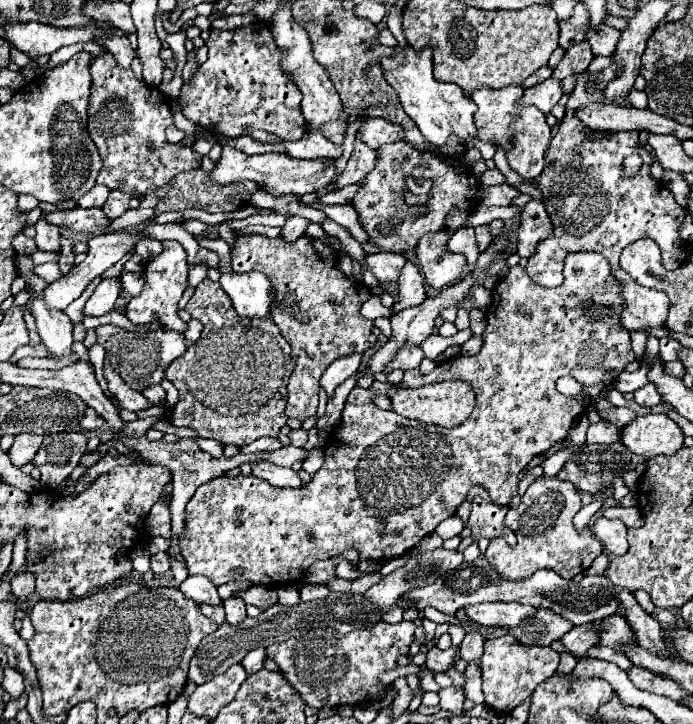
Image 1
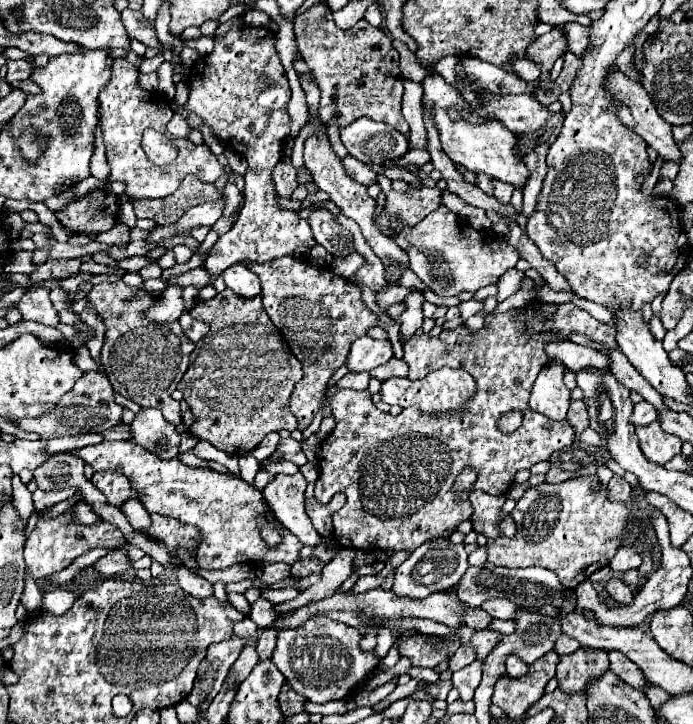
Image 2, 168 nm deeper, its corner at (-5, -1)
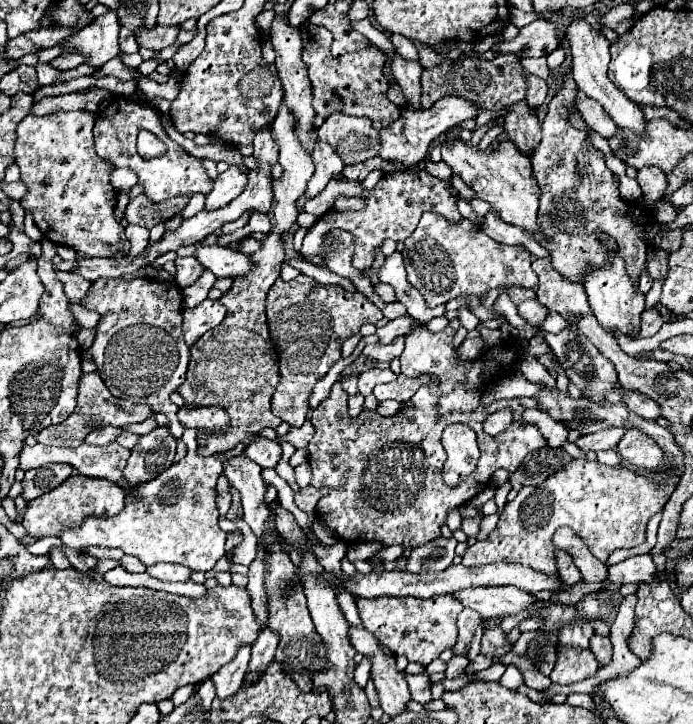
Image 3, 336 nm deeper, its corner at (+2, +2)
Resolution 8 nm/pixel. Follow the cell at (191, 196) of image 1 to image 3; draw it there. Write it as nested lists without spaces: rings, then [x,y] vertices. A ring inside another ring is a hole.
[[[140,193],[138,197],[134,197],[128,203],[128,207],[126,207],[126,219],[132,225],[142,225],[146,229],[152,229],[154,225],[164,223],[170,217],[178,215],[186,207],[188,201],[190,201],[190,195],[188,197],[186,195],[176,195],[172,199],[154,203],[144,193]]]

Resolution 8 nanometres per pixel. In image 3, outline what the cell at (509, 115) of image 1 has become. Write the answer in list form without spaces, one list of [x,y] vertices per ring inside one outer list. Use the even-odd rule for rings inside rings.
[[[392,35],[392,43],[396,47],[396,53],[402,55],[404,59],[410,59],[410,61],[418,61],[418,49],[414,45],[414,41],[402,37],[402,35]]]

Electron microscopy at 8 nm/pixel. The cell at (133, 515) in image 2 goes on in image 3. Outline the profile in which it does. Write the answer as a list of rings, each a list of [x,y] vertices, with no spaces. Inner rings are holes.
[[[72,475],[56,489],[44,493],[42,497],[30,501],[26,515],[22,519],[22,525],[26,527],[28,535],[42,539],[48,535],[60,535],[64,529],[76,529],[84,523],[88,515],[96,517],[112,517],[120,513],[126,505],[126,495],[118,485],[106,479],[90,479],[84,475]]]

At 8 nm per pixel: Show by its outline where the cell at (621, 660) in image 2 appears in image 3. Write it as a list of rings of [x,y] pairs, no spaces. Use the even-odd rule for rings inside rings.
[[[598,635],[592,637],[590,649],[600,665],[608,665],[612,661],[612,643],[608,637],[598,637]]]

